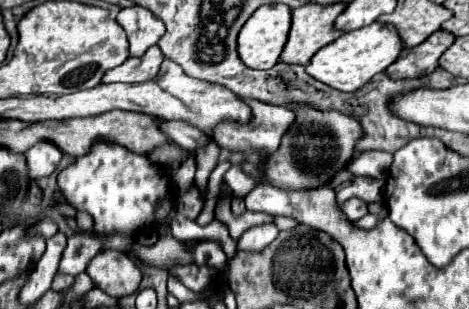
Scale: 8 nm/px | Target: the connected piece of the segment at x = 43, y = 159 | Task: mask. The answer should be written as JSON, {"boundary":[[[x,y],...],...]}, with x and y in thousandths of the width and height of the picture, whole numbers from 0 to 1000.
{"boundary":[[[85,453],[81,466],[72,466],[60,492],[60,537],[64,537],[64,563],[68,576],[90,576],[90,570],[107,570],[124,524],[132,518],[136,492],[107,453]]]}

